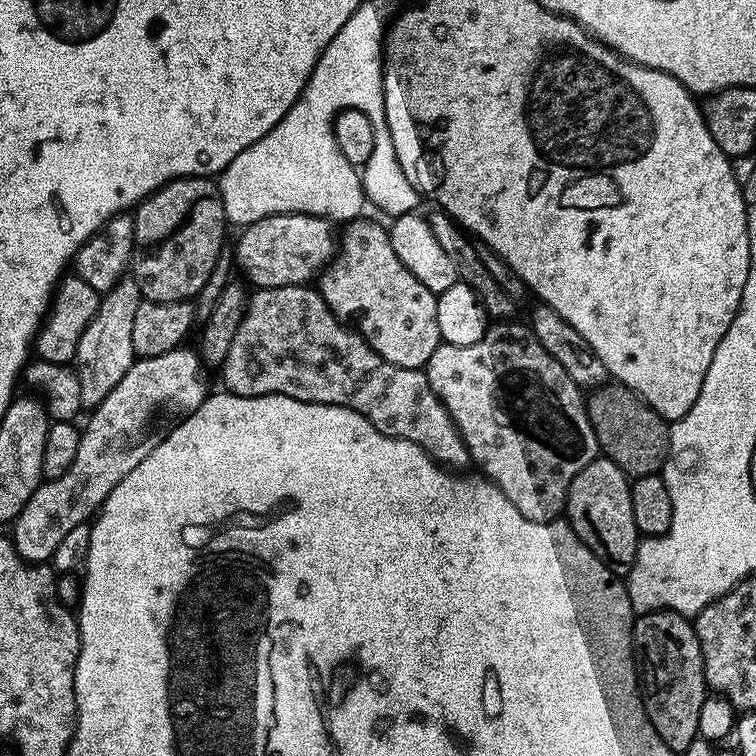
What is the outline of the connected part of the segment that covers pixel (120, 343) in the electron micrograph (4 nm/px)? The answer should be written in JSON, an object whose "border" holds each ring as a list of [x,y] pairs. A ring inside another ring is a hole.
{"border":[[[125,278],[114,286],[114,290],[103,293],[98,310],[82,333],[82,342],[78,342],[74,367],[76,377],[82,386],[81,409],[97,408],[104,401],[106,394],[126,378],[126,370],[137,360],[134,350],[133,327],[134,314],[138,310],[142,297],[135,279]]]}

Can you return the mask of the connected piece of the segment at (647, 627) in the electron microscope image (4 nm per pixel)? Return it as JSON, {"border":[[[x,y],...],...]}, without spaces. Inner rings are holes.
{"border":[[[657,610],[637,615],[631,630],[646,718],[668,749],[682,754],[699,737],[698,713],[706,695],[702,646],[693,621],[681,612]]]}

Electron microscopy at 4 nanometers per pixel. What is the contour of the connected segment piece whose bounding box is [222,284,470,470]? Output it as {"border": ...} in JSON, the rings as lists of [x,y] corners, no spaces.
{"border":[[[308,284],[256,288],[249,295],[242,326],[238,326],[234,342],[230,342],[230,350],[222,365],[223,372],[223,387],[236,396],[278,394],[298,398],[302,402],[353,408],[382,434],[397,436],[399,440],[409,440],[422,446],[422,450],[426,450],[437,464],[449,470],[464,470],[467,469],[464,467],[469,467],[468,448],[454,426],[446,406],[438,398],[438,394],[434,394],[427,371],[388,364],[386,358],[379,356],[355,328],[343,324],[332,313],[330,306],[326,306],[319,291]]]}

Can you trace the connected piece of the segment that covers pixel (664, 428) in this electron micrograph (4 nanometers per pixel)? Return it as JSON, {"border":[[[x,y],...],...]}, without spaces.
{"border":[[[608,382],[587,397],[590,426],[600,452],[613,460],[630,478],[654,476],[668,460],[669,421],[659,416],[646,401],[619,382]]]}

